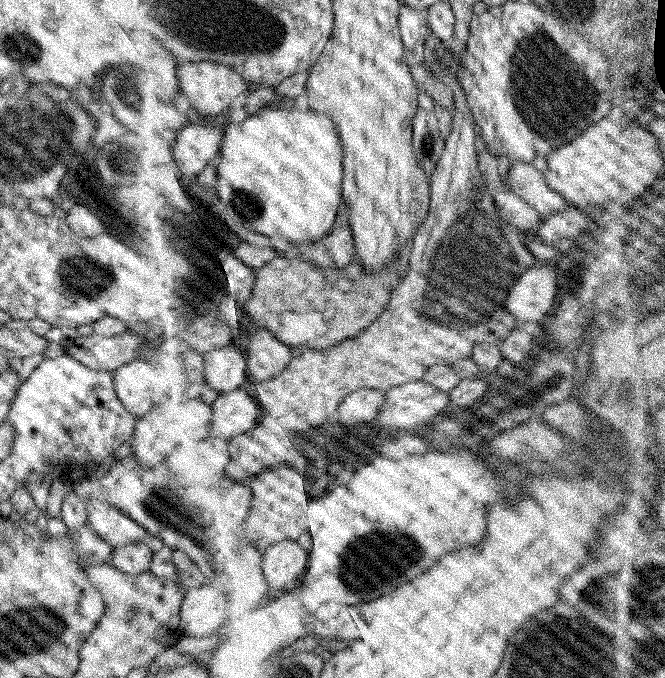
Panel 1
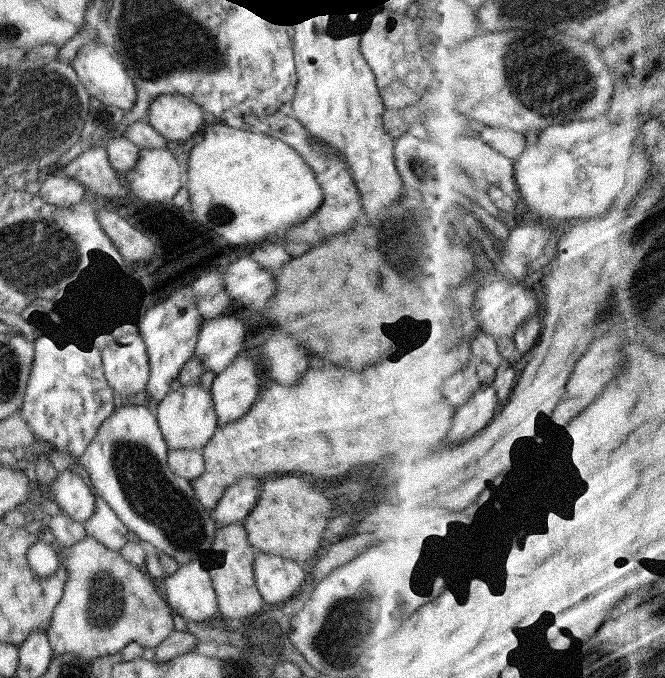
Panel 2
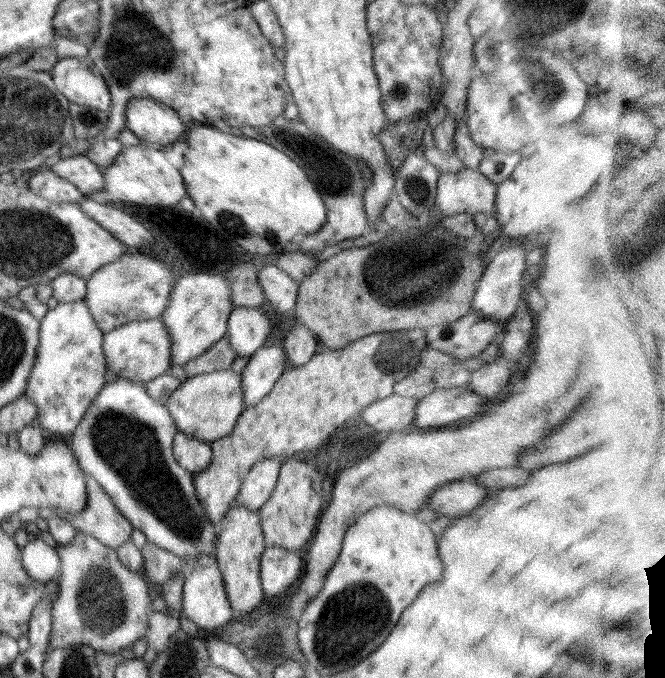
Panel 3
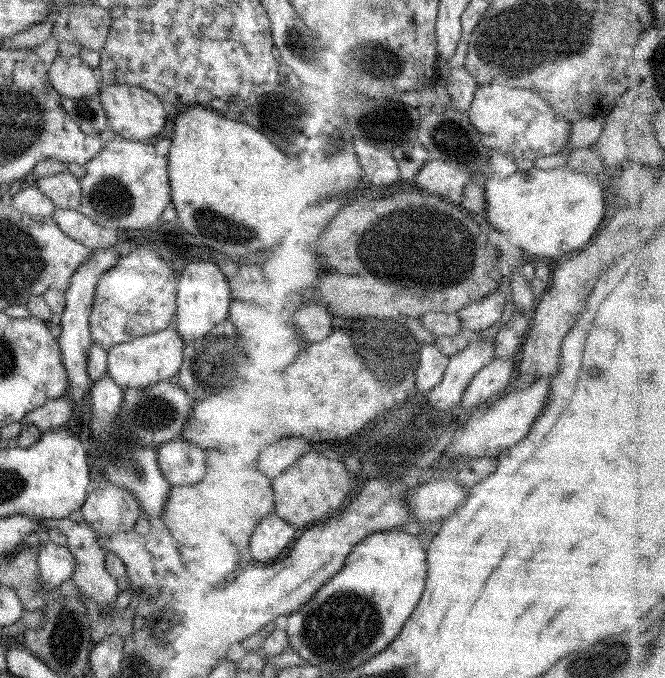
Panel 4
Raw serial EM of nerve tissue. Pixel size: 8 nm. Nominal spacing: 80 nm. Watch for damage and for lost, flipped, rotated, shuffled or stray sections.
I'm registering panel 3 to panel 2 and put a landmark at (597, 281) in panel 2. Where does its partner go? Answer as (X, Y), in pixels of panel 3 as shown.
(579, 258)

